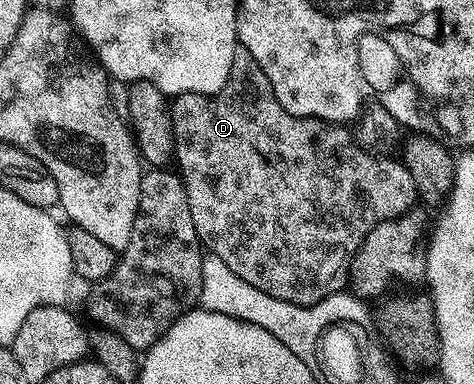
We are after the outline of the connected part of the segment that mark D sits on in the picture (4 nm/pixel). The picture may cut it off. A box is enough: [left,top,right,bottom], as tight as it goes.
[171,45,417,306]

